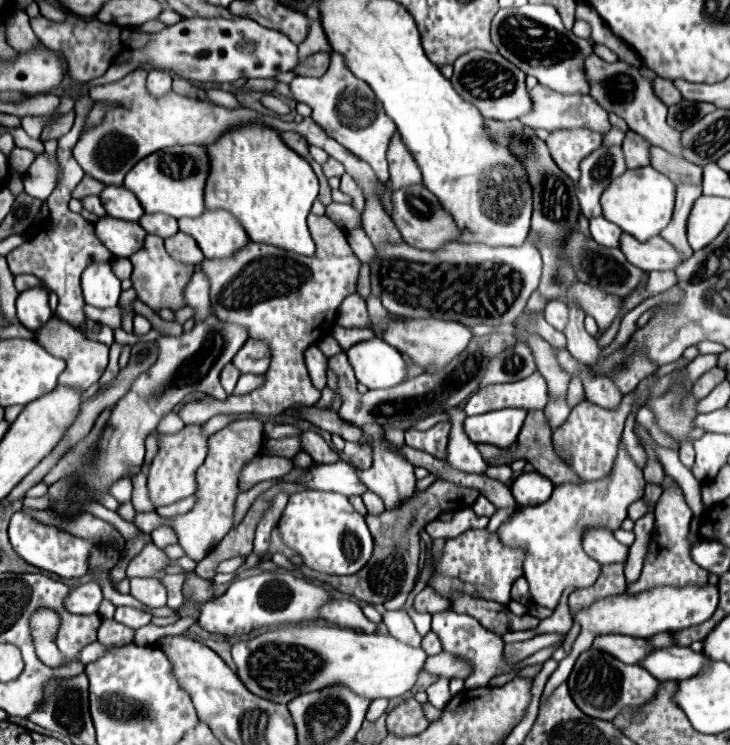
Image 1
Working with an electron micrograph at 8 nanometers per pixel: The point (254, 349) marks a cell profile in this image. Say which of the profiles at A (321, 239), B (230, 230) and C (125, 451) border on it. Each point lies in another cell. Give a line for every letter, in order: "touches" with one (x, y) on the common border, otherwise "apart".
A: touches (267, 348)
B: apart
C: touches (239, 349)

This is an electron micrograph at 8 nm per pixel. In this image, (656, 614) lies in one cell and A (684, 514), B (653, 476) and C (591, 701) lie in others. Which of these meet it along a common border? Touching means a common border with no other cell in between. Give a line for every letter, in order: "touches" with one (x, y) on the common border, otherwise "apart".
A: touches (665, 585)
B: apart
C: touches (582, 652)

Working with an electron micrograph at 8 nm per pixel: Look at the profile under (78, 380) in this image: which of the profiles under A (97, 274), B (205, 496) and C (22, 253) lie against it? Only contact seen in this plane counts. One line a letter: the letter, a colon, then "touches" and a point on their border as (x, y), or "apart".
A: apart
B: apart
C: touches (80, 330)

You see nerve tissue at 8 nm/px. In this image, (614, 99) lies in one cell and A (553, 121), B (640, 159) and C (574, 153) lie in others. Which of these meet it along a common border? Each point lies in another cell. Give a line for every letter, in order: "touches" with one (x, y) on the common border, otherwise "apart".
A: touches (598, 104)
B: touches (641, 136)
C: apart

